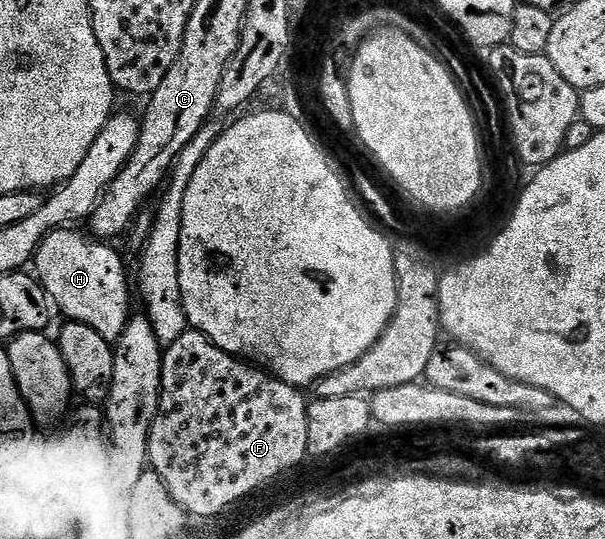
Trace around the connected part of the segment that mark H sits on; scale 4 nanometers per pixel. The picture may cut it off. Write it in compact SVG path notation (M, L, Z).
M69 224L57 226L50 230L37 245L35 273L45 285L45 291L55 303L56 309L58 306L59 309L65 310L65 316L68 319L87 322L94 326L103 337L116 340L120 338L121 331L130 320L129 305L133 302L132 296L129 295L129 274L125 271L125 262L115 247L105 243L108 241L92 233L89 235L81 230L72 230L71 227L72 225Z

